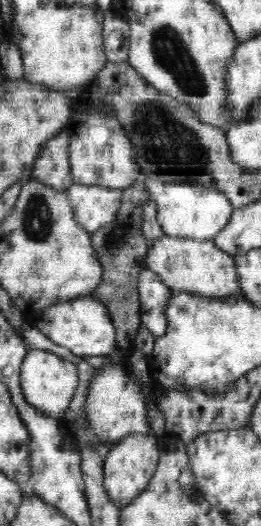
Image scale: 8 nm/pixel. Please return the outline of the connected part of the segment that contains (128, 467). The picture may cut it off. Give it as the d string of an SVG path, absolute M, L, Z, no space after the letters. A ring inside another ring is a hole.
M132 433L126 439L122 439L118 445L114 445L112 451L104 458L103 486L109 501L120 510L126 508L128 503L132 503L152 479L159 458L157 439L158 437L152 433L150 435Z

